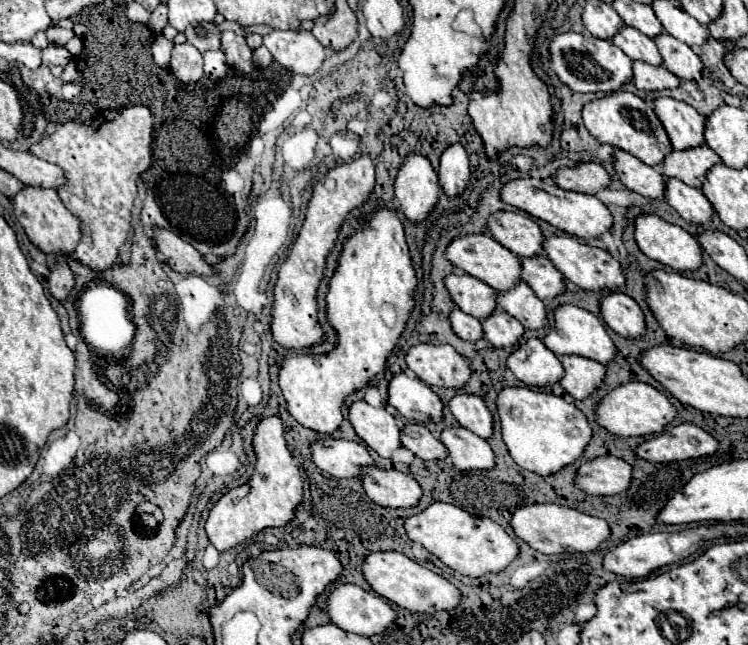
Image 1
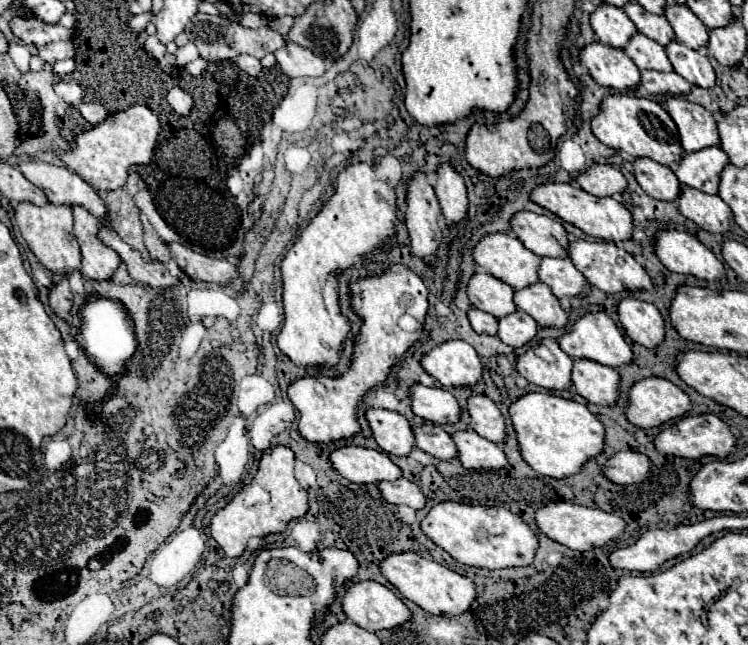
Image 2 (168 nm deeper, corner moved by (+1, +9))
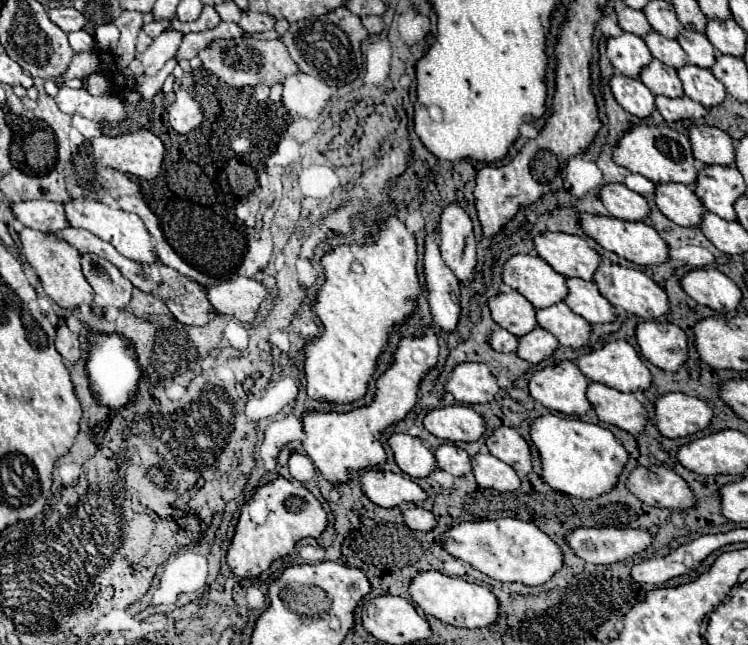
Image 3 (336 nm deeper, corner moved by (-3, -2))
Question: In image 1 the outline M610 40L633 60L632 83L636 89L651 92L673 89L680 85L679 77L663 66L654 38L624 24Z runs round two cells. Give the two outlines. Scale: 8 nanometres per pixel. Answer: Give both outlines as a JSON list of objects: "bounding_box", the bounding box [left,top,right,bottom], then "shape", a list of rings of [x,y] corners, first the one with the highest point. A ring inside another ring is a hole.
[{"bounding_box":[610,24,663,65],"shape":[[[624,24],[623,28],[618,30],[618,33],[610,40],[631,60],[645,61],[650,65],[663,64],[662,56],[657,50],[654,38],[647,37],[635,27]]]},{"bounding_box":[632,60,680,91],"shape":[[[633,60],[632,70],[632,83],[642,91],[673,89],[680,85],[679,77],[668,71],[663,64],[650,65],[645,61]]]}]

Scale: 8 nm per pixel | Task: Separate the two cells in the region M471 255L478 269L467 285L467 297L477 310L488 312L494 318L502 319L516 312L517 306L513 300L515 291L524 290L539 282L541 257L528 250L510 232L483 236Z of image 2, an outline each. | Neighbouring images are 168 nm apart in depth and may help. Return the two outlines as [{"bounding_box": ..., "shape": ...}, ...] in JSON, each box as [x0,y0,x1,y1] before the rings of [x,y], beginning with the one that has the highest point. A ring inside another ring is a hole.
[{"bounding_box":[472,232,541,291],"shape":[[[510,232],[490,233],[483,236],[473,249],[472,259],[479,269],[483,269],[492,276],[510,284],[515,291],[524,290],[532,284],[539,282],[538,271],[541,264],[541,257],[528,250],[520,239]]]},{"bounding_box":[467,269,516,319],"shape":[[[477,269],[467,285],[467,297],[477,310],[492,314],[502,319],[516,312],[514,303],[515,290],[483,269]]]}]

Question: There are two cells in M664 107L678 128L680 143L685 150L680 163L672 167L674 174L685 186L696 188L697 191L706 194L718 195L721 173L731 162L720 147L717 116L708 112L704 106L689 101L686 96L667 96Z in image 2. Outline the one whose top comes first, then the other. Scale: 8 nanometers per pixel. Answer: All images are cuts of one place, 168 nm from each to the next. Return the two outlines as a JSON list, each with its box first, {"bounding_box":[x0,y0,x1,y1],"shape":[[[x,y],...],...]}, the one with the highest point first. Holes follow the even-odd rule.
[{"bounding_box":[664,96,720,153],"shape":[[[667,96],[664,107],[678,128],[685,153],[712,146],[720,147],[718,118],[704,106],[694,104],[686,96]]]},{"bounding_box":[672,146,731,195],"shape":[[[712,146],[685,153],[672,169],[681,184],[710,195],[719,194],[719,184],[725,166],[731,164],[722,147]]]}]

